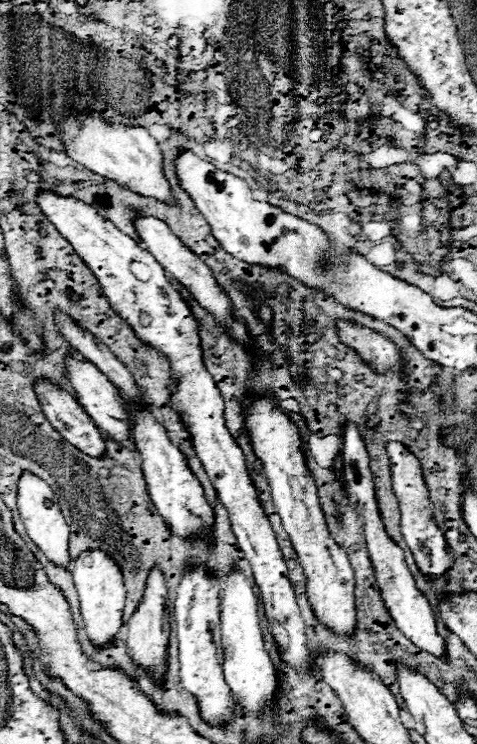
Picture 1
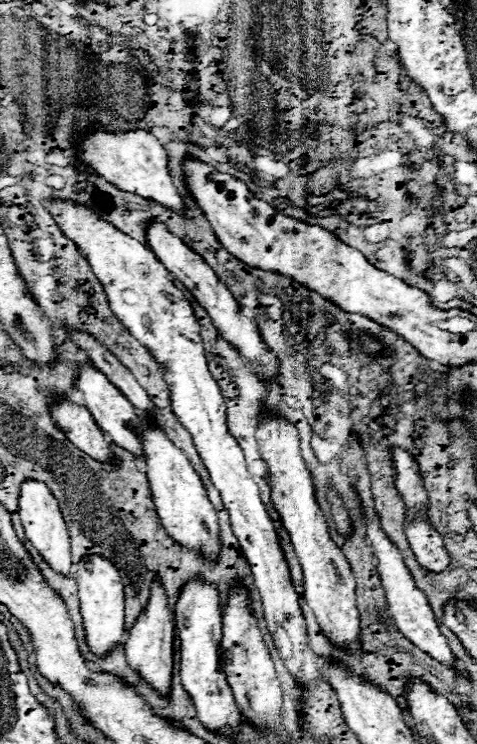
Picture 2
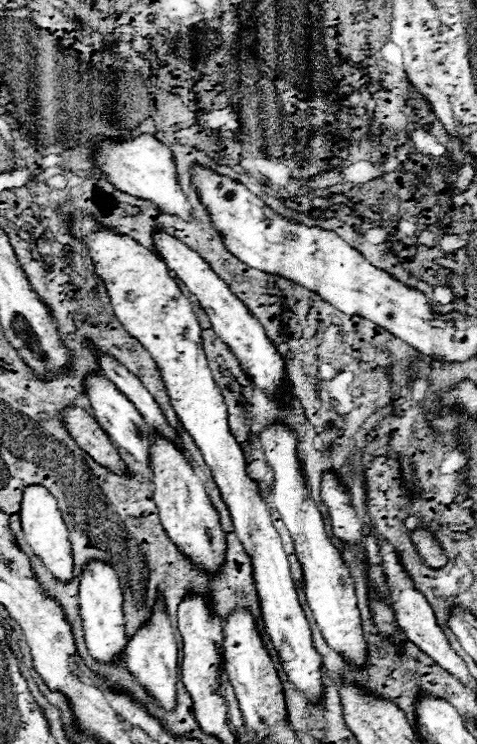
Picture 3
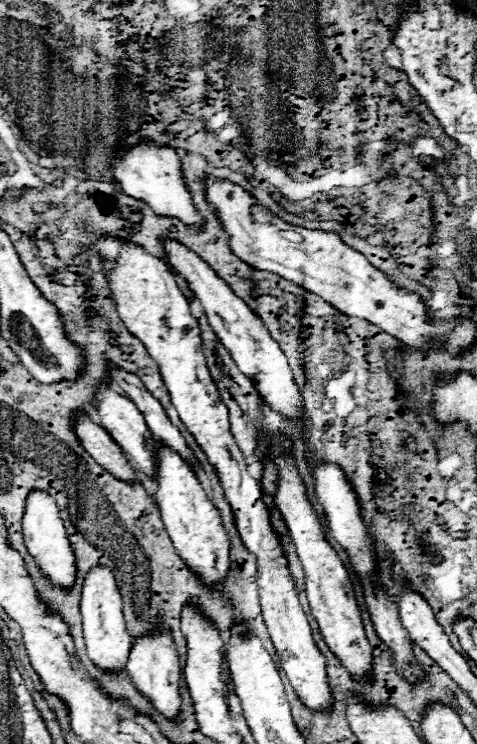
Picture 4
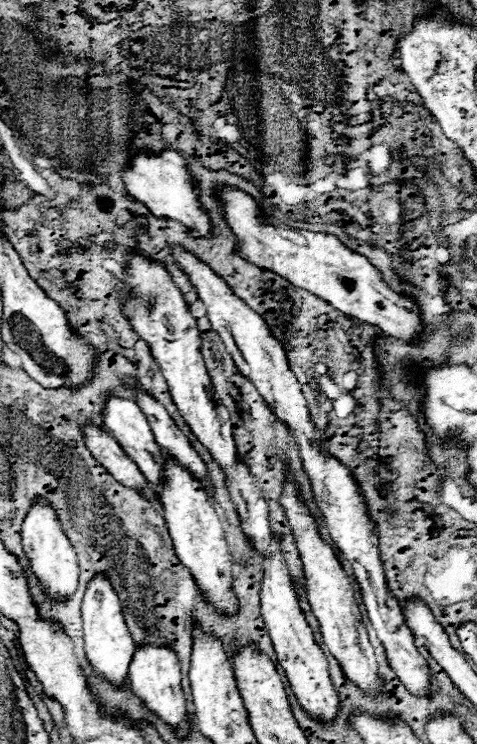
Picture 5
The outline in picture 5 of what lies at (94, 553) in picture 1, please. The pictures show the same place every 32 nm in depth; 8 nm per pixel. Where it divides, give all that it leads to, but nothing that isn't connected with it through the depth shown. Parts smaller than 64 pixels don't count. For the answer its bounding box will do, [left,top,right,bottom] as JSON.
[82,574,134,684]

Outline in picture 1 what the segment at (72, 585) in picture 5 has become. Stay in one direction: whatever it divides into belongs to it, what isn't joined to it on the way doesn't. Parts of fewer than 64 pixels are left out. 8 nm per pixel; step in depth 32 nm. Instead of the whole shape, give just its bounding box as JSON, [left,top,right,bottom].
[18,470,70,566]

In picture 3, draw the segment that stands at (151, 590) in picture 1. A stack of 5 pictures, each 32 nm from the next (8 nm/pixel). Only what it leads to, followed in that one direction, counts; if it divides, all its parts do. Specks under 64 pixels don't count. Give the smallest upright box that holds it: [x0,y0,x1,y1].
[126,598,176,710]

